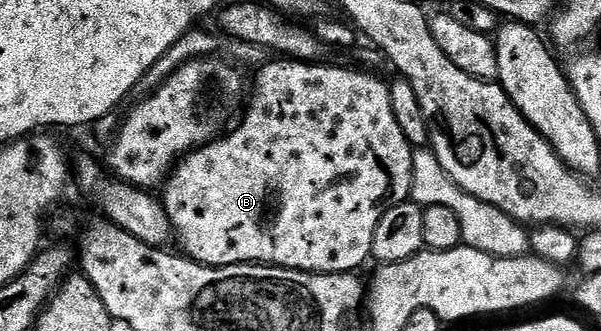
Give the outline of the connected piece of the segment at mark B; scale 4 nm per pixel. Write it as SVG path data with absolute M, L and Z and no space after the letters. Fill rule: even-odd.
M271 60L257 71L258 79L252 82L242 123L227 138L219 137L190 151L170 171L170 177L160 190L160 203L173 237L176 242L178 238L182 245L181 253L185 257L199 262L202 266L265 264L283 266L289 270L303 270L309 274L349 274L361 271L361 266L366 261L371 261L372 236L376 236L376 224L380 224L380 216L384 216L389 206L395 206L397 202L405 202L410 198L414 150L404 132L400 132L400 124L396 124L390 87L385 81L382 83L374 74L361 74L360 71L349 70L346 66L322 65L295 60Z

